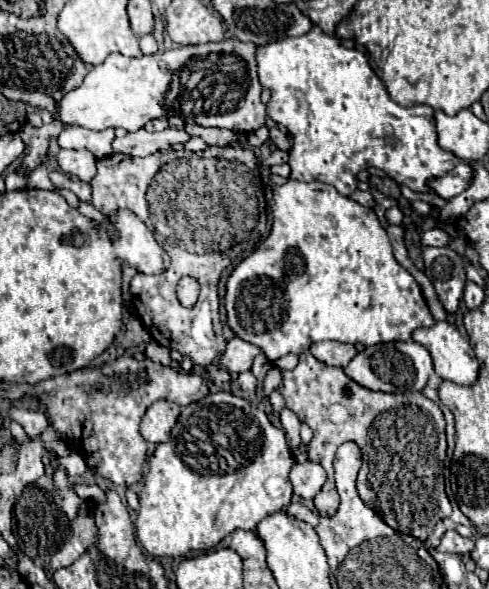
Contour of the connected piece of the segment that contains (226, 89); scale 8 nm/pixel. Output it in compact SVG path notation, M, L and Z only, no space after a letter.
M236 37L224 39L218 43L206 45L186 45L168 51L158 51L154 55L142 55L138 59L122 57L120 53L112 53L102 65L96 65L88 71L82 85L64 93L60 101L56 101L56 111L42 109L42 121L62 121L64 125L78 125L92 131L104 131L110 127L122 127L126 131L142 129L150 119L156 117L182 117L192 119L204 127L224 127L234 133L250 133L260 129L266 123L266 107L260 103L262 85L256 75L256 59L254 45L242 43Z

